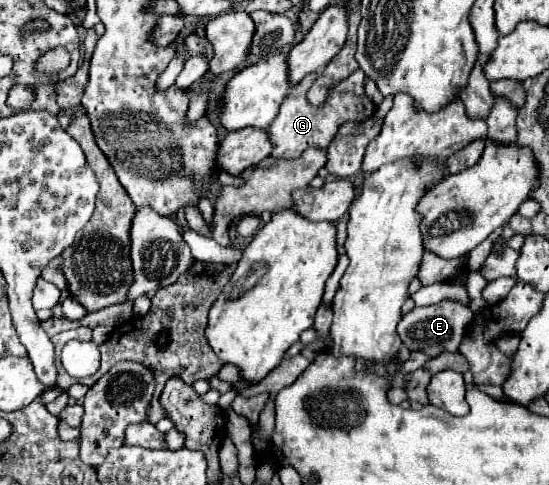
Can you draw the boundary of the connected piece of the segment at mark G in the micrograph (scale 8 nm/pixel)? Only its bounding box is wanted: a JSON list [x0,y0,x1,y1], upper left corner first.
[269,69,375,159]

